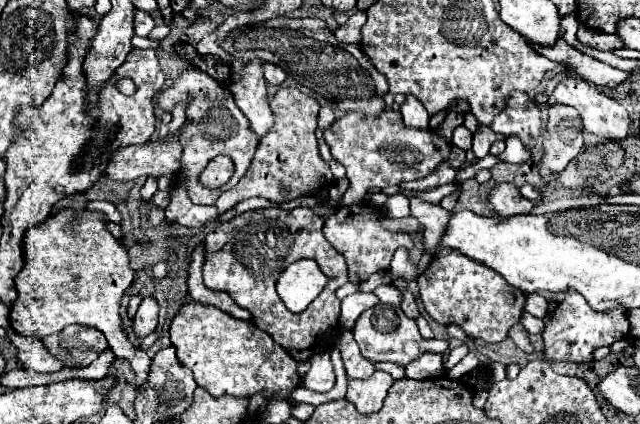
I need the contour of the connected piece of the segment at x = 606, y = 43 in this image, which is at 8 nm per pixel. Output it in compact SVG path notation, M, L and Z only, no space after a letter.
M580 25L578 29L578 41L590 47L596 47L600 51L614 51L614 49L622 49L622 41L616 35L608 35L608 33L596 33L586 29L584 25Z

